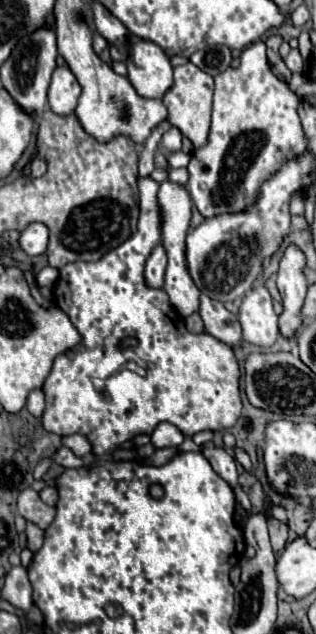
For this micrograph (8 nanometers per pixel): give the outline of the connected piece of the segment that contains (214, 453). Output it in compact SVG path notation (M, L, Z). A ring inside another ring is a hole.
M203 447L203 457L211 463L211 467L231 485L235 487L237 483L237 465L235 459L221 447Z

